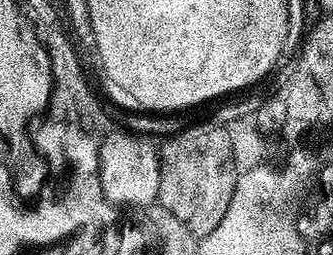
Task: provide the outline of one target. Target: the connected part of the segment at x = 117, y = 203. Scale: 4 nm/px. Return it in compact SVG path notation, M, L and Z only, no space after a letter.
M115 129L98 140L101 189L116 208L130 209L159 198L159 152L147 137Z

